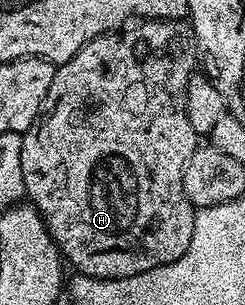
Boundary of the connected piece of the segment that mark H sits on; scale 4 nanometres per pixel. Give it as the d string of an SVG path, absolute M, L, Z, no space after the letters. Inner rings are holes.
M141 19L128 27L94 37L89 44L82 46L82 50L78 50L78 54L74 54L74 58L70 58L65 64L57 67L54 82L50 82L50 90L46 94L40 115L37 116L35 124L31 124L22 136L20 157L27 199L31 207L40 213L40 217L48 228L48 233L60 248L61 257L71 267L73 264L80 271L77 273L81 277L94 280L130 278L134 274L154 270L158 266L166 266L182 258L182 254L186 254L186 246L190 246L190 238L194 234L194 218L197 213L197 209L193 208L192 203L186 198L182 186L184 167L186 162L190 162L190 154L194 154L198 146L194 126L190 126L190 118L186 118L186 86L190 82L192 73L198 68L198 53L192 29L184 20Z

